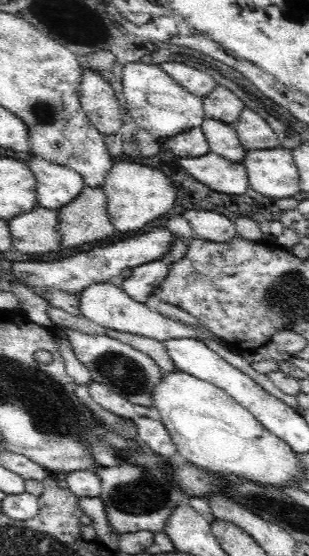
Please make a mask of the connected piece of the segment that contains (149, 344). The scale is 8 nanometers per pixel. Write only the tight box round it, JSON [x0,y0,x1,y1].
[105,330,179,373]

